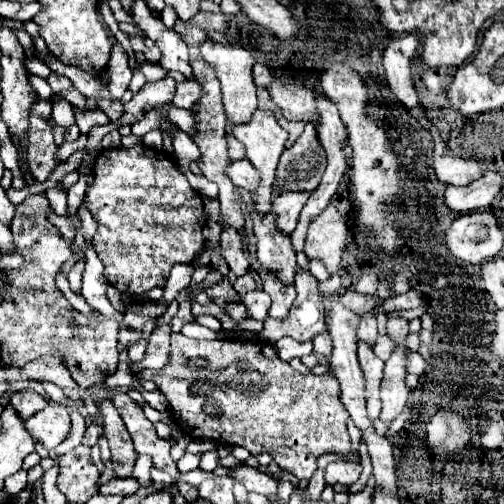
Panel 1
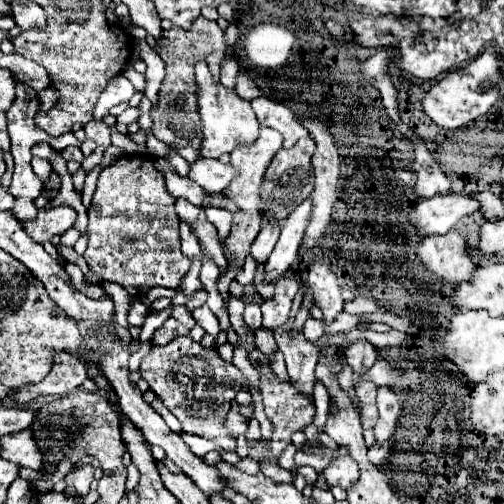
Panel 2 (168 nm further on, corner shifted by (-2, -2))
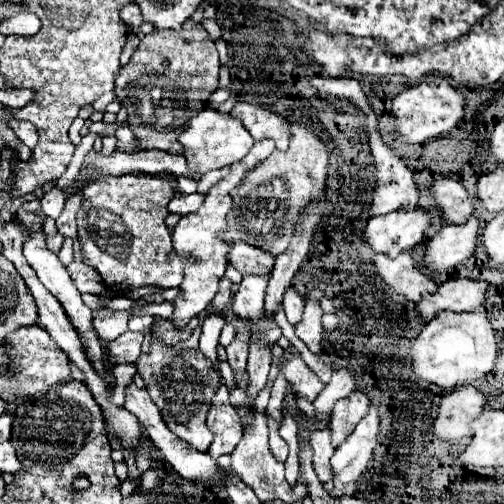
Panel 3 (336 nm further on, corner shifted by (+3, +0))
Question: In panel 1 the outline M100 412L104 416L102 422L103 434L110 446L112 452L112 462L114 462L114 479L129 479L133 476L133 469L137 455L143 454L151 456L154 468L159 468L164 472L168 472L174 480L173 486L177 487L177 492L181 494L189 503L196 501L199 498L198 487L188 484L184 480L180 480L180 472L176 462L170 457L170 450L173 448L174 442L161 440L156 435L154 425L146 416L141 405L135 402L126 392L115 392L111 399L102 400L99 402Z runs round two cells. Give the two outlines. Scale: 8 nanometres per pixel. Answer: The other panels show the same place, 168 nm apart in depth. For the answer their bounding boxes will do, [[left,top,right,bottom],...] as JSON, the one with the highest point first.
[[111,392,199,503],[99,399,137,479]]

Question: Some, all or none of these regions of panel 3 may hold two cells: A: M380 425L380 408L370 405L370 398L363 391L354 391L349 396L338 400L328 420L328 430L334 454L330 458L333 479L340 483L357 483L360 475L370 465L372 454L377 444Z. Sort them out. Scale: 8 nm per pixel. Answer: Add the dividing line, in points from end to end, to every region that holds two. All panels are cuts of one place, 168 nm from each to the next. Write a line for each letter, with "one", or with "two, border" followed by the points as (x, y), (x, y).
A: two, border (370, 405), (368, 411), (356, 424), (351, 433), (334, 449)

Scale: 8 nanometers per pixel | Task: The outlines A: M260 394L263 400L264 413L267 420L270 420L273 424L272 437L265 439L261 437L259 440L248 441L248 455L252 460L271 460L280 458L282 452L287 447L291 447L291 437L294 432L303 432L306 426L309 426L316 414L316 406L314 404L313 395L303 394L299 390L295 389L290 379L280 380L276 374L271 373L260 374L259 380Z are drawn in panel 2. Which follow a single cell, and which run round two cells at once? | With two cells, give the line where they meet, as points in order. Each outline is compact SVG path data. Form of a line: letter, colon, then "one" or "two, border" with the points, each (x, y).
A: one

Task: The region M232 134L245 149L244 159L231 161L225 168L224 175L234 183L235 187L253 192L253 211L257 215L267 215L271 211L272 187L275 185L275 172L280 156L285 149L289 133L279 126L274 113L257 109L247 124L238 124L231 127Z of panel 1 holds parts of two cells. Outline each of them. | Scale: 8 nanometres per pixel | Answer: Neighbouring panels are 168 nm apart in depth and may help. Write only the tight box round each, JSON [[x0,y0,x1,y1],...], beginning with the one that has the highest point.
[[231,109,289,215],[224,159,259,192]]

